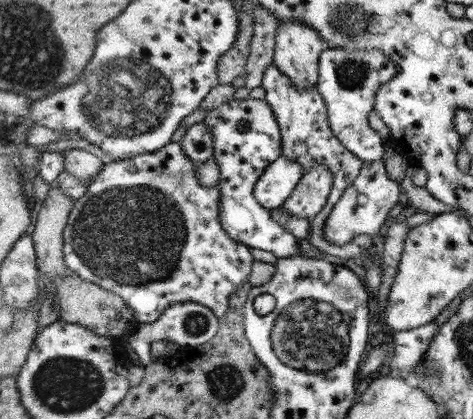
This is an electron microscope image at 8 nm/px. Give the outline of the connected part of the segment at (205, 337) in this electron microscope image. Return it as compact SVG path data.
M182 302L170 306L161 318L153 324L142 323L139 332L131 336L131 345L140 356L143 366L149 366L151 358L151 344L157 341L175 340L182 350L188 347L200 347L214 340L222 329L222 319L209 306L198 302Z

